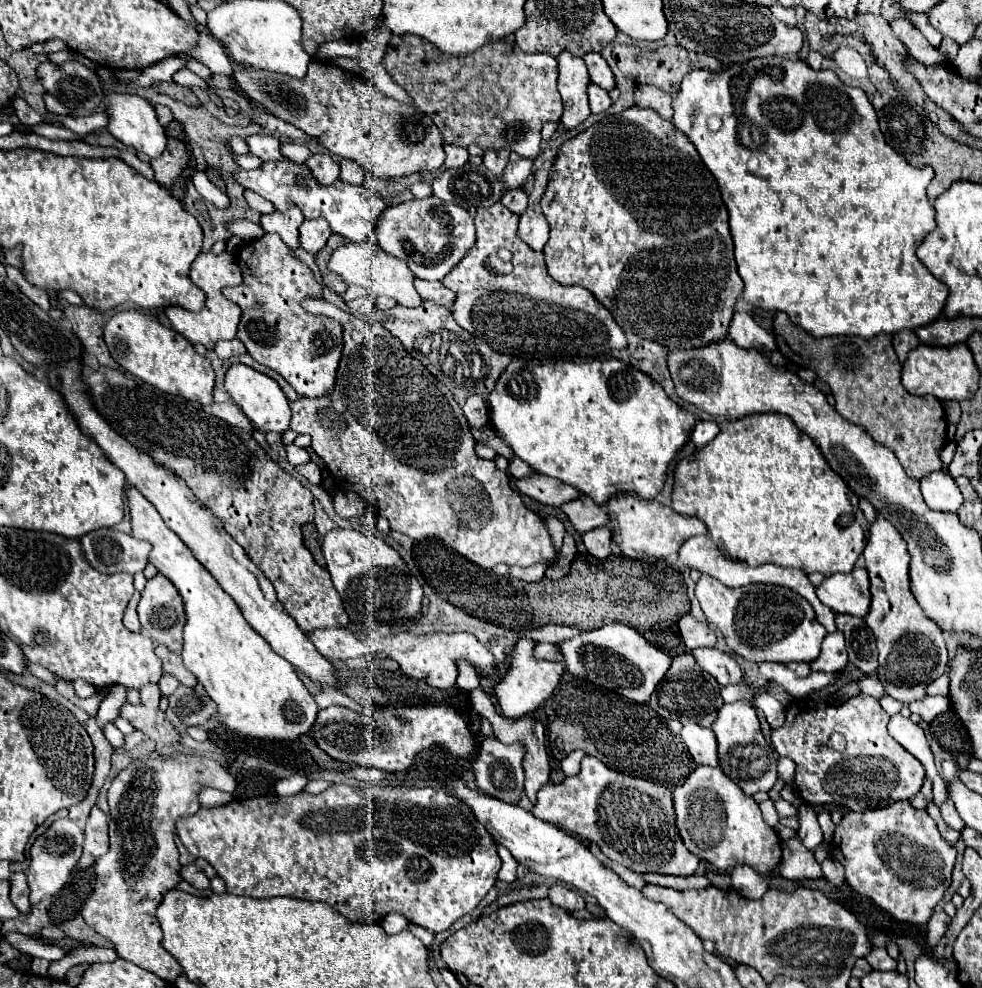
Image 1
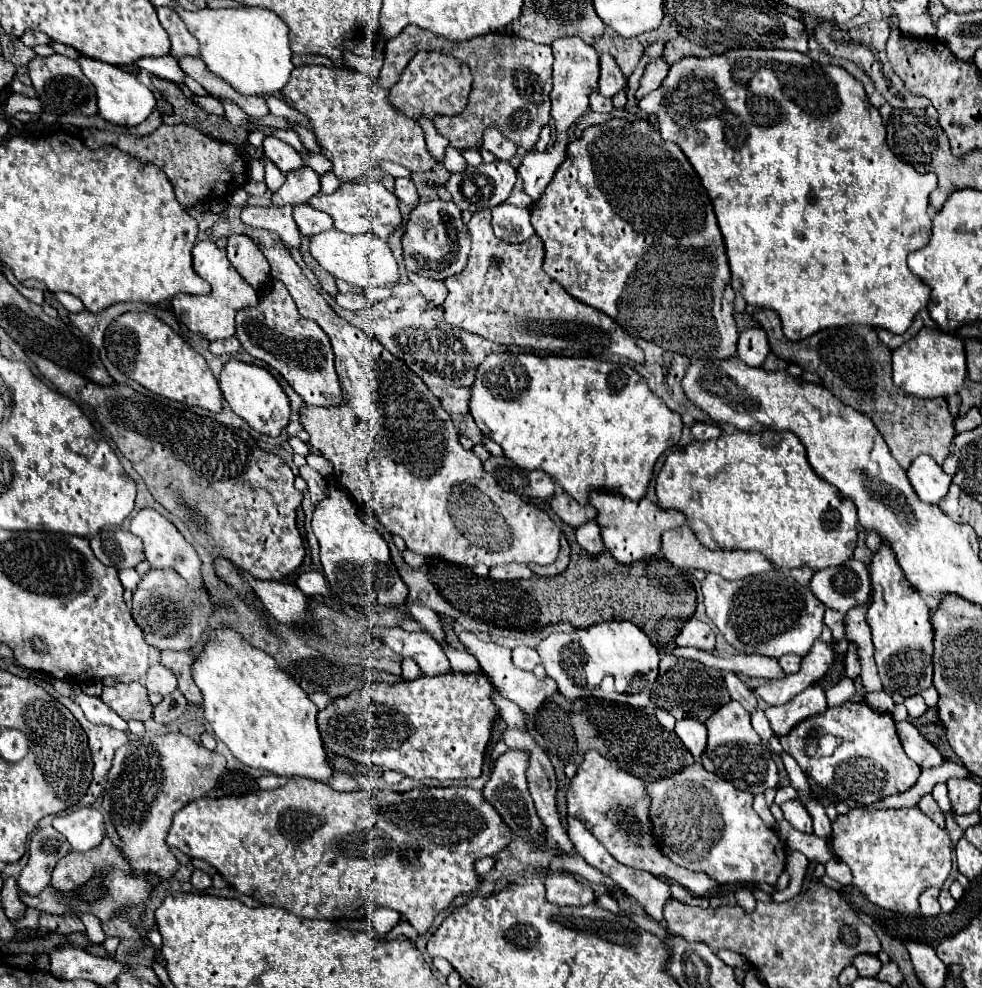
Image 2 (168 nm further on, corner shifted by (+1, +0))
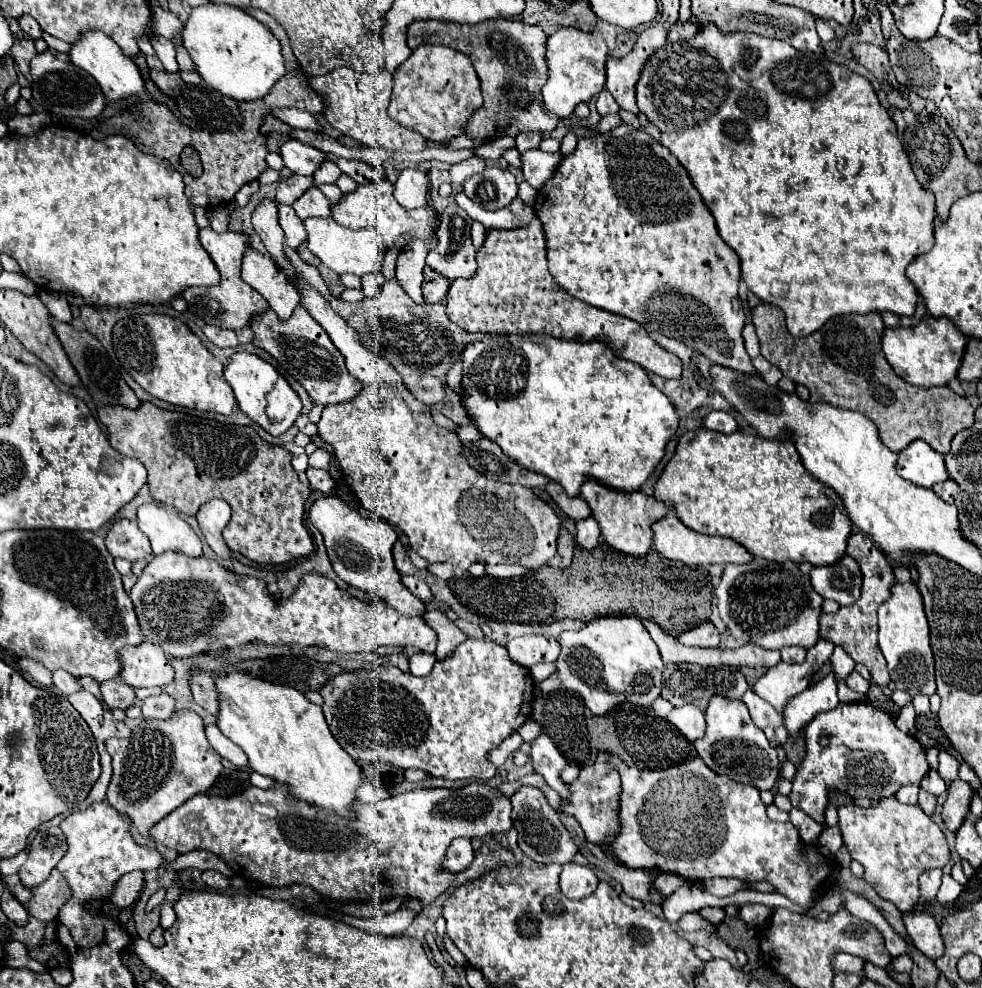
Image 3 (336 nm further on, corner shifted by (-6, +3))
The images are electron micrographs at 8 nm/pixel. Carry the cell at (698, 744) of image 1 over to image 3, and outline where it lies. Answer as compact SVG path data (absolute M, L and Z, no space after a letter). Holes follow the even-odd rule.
M685 704L681 708L673 708L673 712L669 714L667 720L671 724L675 724L679 728L679 732L683 732L691 742L705 736L705 728L707 728L705 714L691 704Z

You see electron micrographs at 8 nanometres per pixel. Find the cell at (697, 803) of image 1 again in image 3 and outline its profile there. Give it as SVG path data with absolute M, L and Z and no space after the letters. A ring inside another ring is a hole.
M613 756L615 766L621 772L621 834L611 844L617 858L627 868L655 868L661 872L679 874L691 882L705 878L739 878L739 880L765 880L775 886L777 892L787 896L799 906L807 906L813 898L813 890L821 886L835 870L831 858L825 858L817 846L805 846L799 850L799 834L791 822L773 822L765 814L765 804L755 786L733 782L727 776L715 774L701 758L683 762L679 766L663 770L639 770L627 766Z

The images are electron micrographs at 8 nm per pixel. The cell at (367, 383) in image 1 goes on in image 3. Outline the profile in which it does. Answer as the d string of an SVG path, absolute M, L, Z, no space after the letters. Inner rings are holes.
M263 200L261 206L253 212L253 228L261 236L265 248L269 250L275 264L289 276L299 288L301 302L309 310L309 314L323 326L329 334L331 342L345 356L345 364L349 374L361 382L361 392L343 404L325 406L317 436L333 446L337 456L337 464L341 466L343 478L353 488L355 496L371 514L387 520L389 524L401 528L409 538L409 546L427 562L451 562L459 570L467 570L473 562L481 564L521 564L531 570L547 564L557 554L557 538L561 530L561 520L555 510L537 498L531 488L523 488L519 484L503 484L481 476L473 470L463 456L461 440L455 432L449 432L435 424L431 408L419 402L413 392L403 384L401 374L395 366L375 356L361 342L359 334L329 306L329 302L307 282L303 282L301 274L285 256L285 234L279 226L277 204L271 200Z

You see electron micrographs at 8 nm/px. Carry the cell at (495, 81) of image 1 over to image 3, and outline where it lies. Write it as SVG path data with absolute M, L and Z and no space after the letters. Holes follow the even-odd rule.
M495 18L491 22L479 22L479 26L451 26L451 22L415 20L415 22L411 22L411 26L407 26L407 46L411 50L415 50L421 44L451 46L451 48L467 54L473 60L473 66L481 80L481 92L483 92L485 102L467 120L467 124L465 124L467 138L491 142L491 140L501 138L503 134L513 136L513 134L521 134L521 132L541 132L547 136L551 130L555 130L559 118L543 106L543 98L541 98L541 88L549 78L549 68L547 68L547 58L545 58L547 36L537 26L527 26L521 20L505 20L505 18Z

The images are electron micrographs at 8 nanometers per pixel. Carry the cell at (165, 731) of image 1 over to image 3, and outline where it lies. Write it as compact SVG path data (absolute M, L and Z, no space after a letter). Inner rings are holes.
M119 680L103 682L101 684L101 694L103 694L103 700L109 708L127 710L137 702L135 690L131 686L127 686L125 682L119 682Z

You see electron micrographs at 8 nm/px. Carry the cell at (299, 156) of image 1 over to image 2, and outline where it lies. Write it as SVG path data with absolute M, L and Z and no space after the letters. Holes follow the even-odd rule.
M302 153L302 159L304 159L304 163L306 163L310 169L314 169L318 175L324 175L324 173L332 171L332 163L330 163L324 155L320 155L320 153Z

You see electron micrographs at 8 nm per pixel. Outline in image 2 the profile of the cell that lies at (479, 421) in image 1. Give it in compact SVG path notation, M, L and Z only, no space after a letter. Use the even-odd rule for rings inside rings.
M446 387L438 391L440 405L450 415L466 415L468 413L468 401L470 401L470 391L468 389L458 389L458 387Z

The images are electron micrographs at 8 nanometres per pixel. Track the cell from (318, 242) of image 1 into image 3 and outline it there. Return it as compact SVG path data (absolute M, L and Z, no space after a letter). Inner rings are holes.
M311 186L295 204L293 204L297 216L301 220L307 218L329 218L331 216L331 208L327 198L323 198L323 194L319 192L317 186Z

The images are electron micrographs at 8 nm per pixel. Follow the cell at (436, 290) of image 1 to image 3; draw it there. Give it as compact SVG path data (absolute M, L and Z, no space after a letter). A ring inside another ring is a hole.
M429 266L423 268L423 298L425 302L429 304L435 304L435 302L441 302L445 296L447 296L447 290L449 290L449 280L443 278L441 274L437 274L435 270L431 270Z

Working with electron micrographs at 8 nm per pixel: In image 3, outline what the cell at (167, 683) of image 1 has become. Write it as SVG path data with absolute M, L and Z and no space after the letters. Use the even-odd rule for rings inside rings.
M143 642L143 646L131 646L131 650L123 650L119 656L125 666L121 678L133 688L167 686L175 678L169 658L155 644Z

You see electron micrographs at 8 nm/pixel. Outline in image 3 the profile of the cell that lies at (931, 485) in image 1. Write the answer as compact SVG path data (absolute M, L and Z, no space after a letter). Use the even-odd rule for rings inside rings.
M915 440L911 442L911 446L907 446L897 460L897 472L923 488L933 488L935 484L941 484L945 480L949 480L943 456L935 450L931 450L931 446L923 440Z

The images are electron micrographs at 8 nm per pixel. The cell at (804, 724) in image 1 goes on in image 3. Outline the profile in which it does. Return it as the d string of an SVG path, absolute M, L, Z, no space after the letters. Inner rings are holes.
M867 702L839 704L827 714L817 714L805 726L805 746L807 756L801 768L797 768L789 798L793 806L805 810L821 824L824 824L826 807L823 796L831 790L847 792L853 798L871 798L873 802L879 802L881 798L893 796L901 786L921 784L923 776L929 772L925 748L913 736L901 732L891 714ZM821 734L827 734L829 738L827 748L819 746Z

